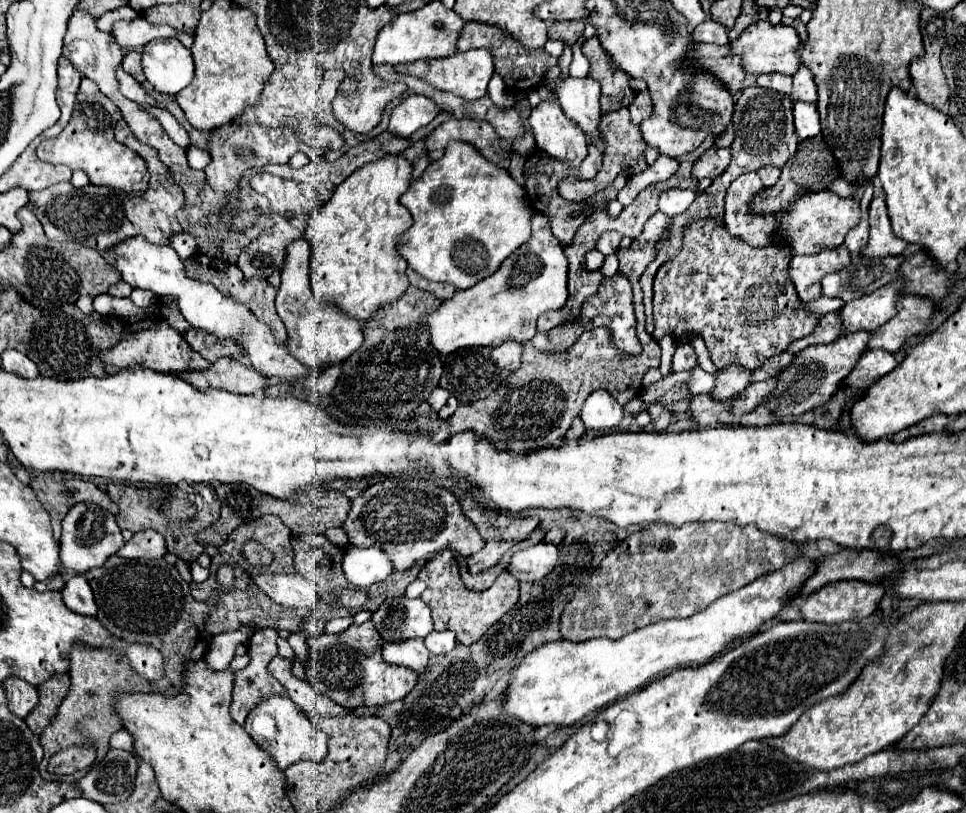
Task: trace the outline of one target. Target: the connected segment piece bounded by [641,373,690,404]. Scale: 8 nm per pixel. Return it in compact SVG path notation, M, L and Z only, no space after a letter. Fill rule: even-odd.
M670 373L668 377L664 377L648 387L641 395L641 399L645 404L652 404L675 385L684 383L688 377L690 377L688 373Z

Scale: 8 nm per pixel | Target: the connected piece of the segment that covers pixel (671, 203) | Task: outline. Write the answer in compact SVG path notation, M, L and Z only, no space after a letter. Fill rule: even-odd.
M668 189L660 195L660 201L658 201L658 209L668 215L668 217L674 217L674 215L680 215L684 213L692 201L696 199L696 193L694 191L684 191L684 189Z

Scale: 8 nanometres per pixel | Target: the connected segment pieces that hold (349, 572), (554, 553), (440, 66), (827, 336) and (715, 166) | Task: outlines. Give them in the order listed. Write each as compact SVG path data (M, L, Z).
M348 547L342 559L342 571L350 585L366 589L378 581L384 581L392 573L392 563L380 549Z
M538 543L524 551L514 553L512 563L508 565L508 573L512 573L518 581L536 583L546 577L558 561L558 549L552 543Z
M476 49L476 51L466 51L466 53L452 53L446 59L422 59L422 61L414 61L408 65L396 65L394 67L396 73L406 73L406 75L414 75L420 77L422 81L428 81L430 85L442 89L442 91L450 91L466 101L474 101L480 99L488 93L488 81L494 73L492 67L492 55L484 49Z
M828 313L818 321L812 335L806 335L804 339L798 339L796 343L790 343L788 353L798 353L798 351L802 351L802 349L806 349L810 345L832 343L838 335L840 335L840 317L836 313Z
M712 145L692 167L694 178L702 177L714 179L724 172L731 161L731 152L728 147L716 147Z

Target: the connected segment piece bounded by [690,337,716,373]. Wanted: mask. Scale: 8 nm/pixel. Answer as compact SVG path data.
M696 337L696 339L690 339L692 347L696 349L696 357L698 357L698 365L706 371L706 373L716 373L716 367L714 363L710 361L710 355L708 355L708 349L704 347L704 343Z

